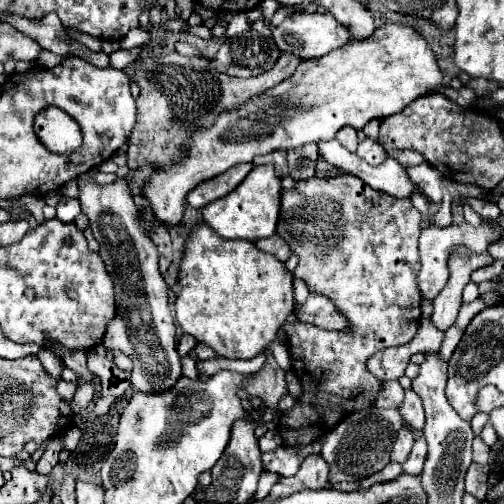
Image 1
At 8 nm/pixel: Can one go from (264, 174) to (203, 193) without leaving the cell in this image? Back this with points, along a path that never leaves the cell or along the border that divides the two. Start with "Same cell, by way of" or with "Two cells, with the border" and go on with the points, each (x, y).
Two cells, with the border (199, 209), (204, 209), (208, 204), (223, 199), (224, 196), (235, 191), (243, 183), (244, 178), (252, 171), (253, 166)

